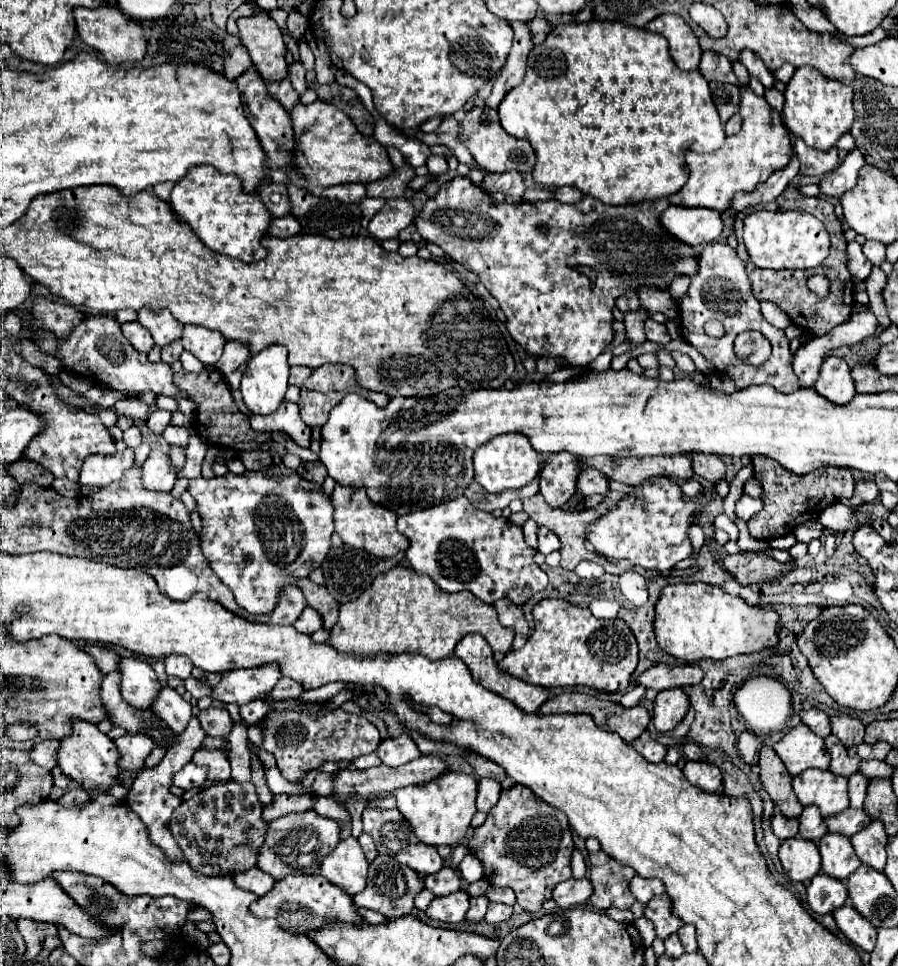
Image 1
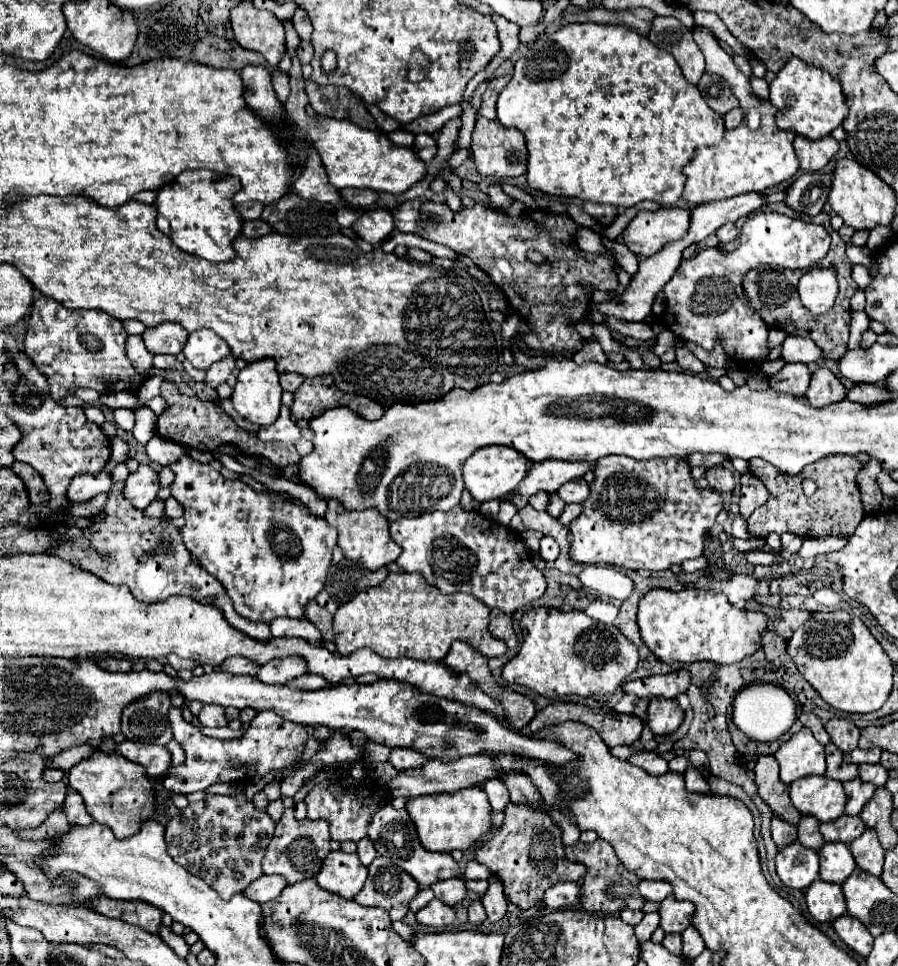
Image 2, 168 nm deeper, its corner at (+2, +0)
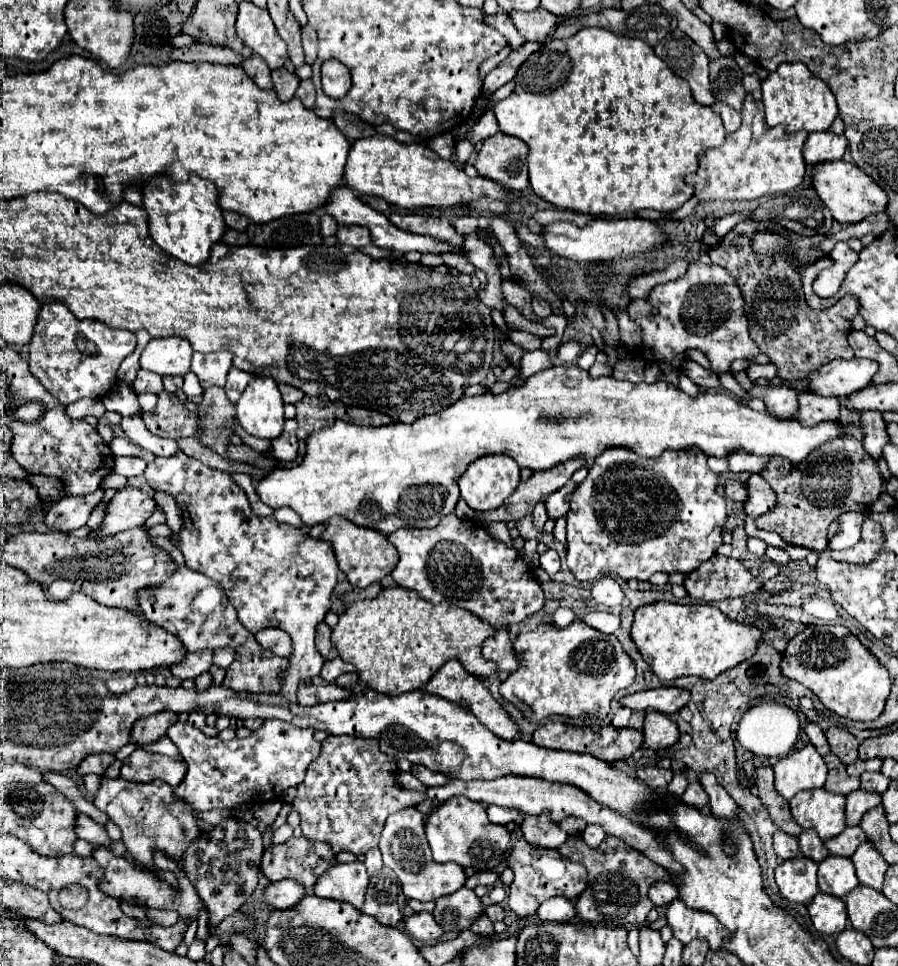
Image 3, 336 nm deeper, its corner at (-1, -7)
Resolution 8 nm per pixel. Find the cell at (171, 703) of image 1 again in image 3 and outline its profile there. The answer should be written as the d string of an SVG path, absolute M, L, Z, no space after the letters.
M264 720L264 724L254 730L248 738L234 738L230 742L222 742L218 738L210 738L202 734L198 728L188 722L174 722L168 728L168 738L178 746L188 770L184 780L174 788L174 794L184 800L194 810L212 810L212 808L234 808L238 804L258 804L272 798L280 798L290 786L298 786L304 776L308 764L320 754L320 742L314 738L312 728L292 728L280 720Z

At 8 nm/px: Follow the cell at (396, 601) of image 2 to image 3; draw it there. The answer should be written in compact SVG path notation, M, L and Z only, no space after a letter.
M396 586L384 588L372 600L350 604L332 630L332 646L344 662L358 668L360 680L370 688L398 696L424 688L450 658L458 658L468 672L480 678L494 676L496 662L482 656L482 642L492 634L494 628L476 614L450 604L432 604L416 592Z

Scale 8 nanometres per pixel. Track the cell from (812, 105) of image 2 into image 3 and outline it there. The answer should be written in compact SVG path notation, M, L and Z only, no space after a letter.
M802 62L780 64L776 72L770 72L770 76L762 80L762 102L766 108L766 124L784 124L786 132L826 132L838 116L838 104L834 100L834 94Z

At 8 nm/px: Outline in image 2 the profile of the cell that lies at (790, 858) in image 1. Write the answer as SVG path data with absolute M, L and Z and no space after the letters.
M791 843L777 853L775 867L785 887L807 889L819 877L819 855L799 843Z

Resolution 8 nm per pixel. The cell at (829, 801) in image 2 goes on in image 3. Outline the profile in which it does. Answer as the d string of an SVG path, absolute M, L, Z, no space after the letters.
M820 790L798 792L790 800L794 820L802 828L814 828L822 840L840 834L846 828L846 796Z

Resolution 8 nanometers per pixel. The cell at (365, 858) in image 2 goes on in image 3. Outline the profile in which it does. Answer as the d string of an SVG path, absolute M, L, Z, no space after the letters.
M370 848L366 852L366 860L364 860L366 868L368 868L368 874L376 874L380 868L382 868L382 856L380 856L380 850L378 848Z

